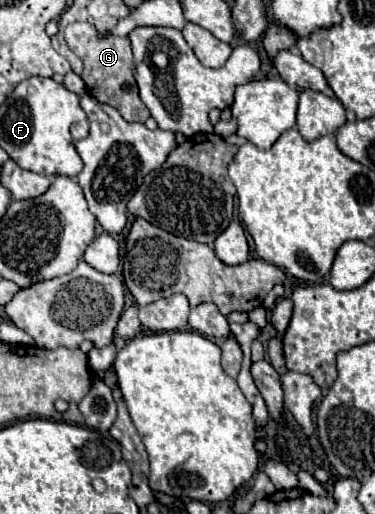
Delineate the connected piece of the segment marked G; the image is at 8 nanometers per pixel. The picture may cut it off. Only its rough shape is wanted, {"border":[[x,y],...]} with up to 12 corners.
{"border":[[70,23],[68,47],[84,63],[92,97],[144,123],[128,37]]}

